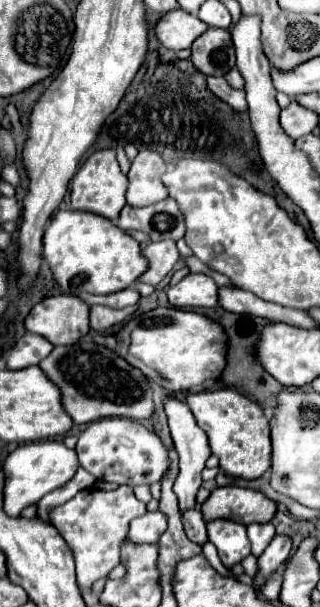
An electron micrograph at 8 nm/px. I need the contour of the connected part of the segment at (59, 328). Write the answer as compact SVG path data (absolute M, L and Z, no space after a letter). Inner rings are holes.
M51 295L31 309L25 319L25 327L31 333L47 337L53 345L71 345L89 333L89 305L75 295Z

